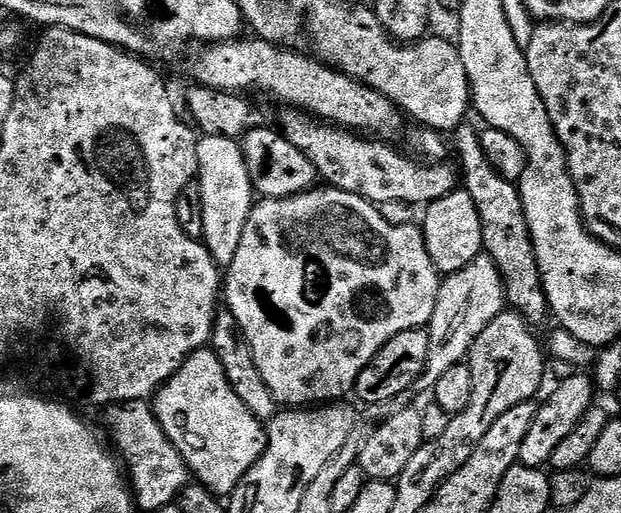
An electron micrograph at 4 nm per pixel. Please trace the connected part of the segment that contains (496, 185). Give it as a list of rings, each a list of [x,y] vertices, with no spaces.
[[[461,124],[454,131],[456,150],[460,153],[458,170],[462,175],[463,189],[467,190],[470,200],[474,200],[478,208],[478,216],[484,229],[484,250],[492,257],[502,276],[507,305],[528,323],[537,324],[544,317],[547,319],[550,311],[538,272],[538,260],[534,256],[530,228],[526,224],[522,208],[519,185],[506,180],[506,176],[498,176],[498,171],[494,164],[490,164],[486,152],[482,152],[480,130],[468,125]]]

